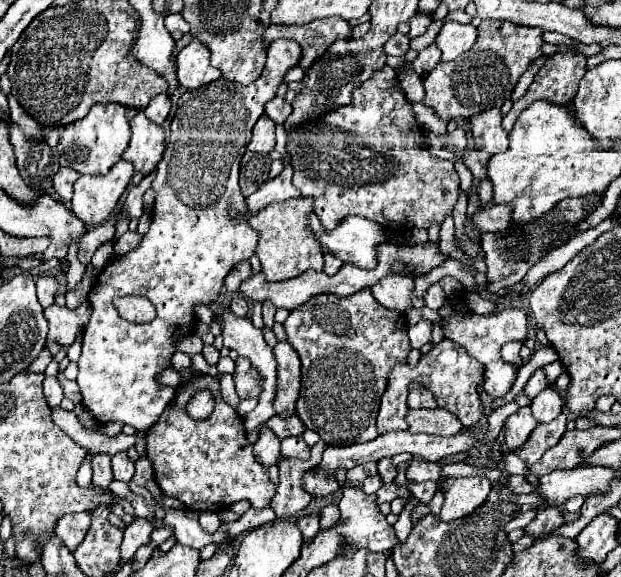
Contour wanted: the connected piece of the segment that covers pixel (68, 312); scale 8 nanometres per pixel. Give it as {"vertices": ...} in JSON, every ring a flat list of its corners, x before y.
{"vertices":[[83,303,77,309,52,305,44,311,48,319,48,341,54,341,62,347,70,347,76,339,76,333,84,329,91,316,89,303]]}

